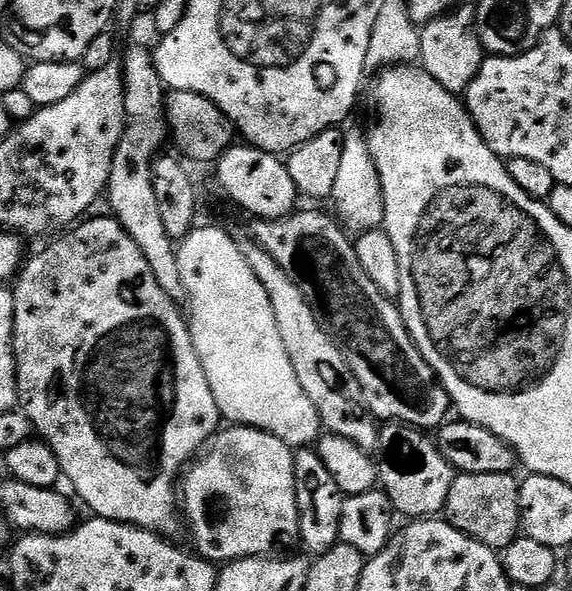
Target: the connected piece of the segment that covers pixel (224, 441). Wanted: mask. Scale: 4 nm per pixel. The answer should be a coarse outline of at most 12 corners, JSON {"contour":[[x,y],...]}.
{"contour":[[217,432],[182,477],[195,552],[300,545],[293,446]]}

